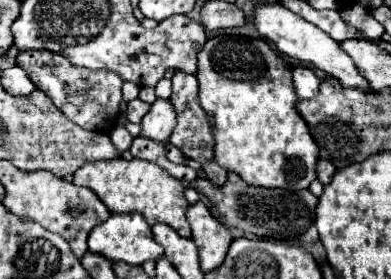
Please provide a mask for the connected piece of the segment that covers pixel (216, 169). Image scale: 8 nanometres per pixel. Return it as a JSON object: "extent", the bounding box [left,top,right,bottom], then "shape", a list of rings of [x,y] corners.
{"extent":[169,72,227,186],"shape":[[[175,72],[175,76],[173,76],[171,82],[173,82],[173,94],[171,94],[169,100],[171,100],[171,104],[173,104],[175,112],[177,112],[177,126],[175,126],[175,130],[173,130],[173,134],[171,134],[171,138],[169,138],[169,142],[171,142],[173,146],[177,146],[177,148],[183,152],[183,156],[187,156],[187,158],[191,158],[191,160],[197,160],[197,162],[201,164],[201,168],[205,170],[209,182],[213,182],[215,186],[225,184],[227,172],[225,172],[225,170],[215,162],[215,158],[213,158],[215,140],[213,140],[211,124],[209,124],[209,118],[205,116],[203,108],[199,106],[199,98],[197,98],[197,88],[199,88],[199,84],[197,84],[197,78],[195,78],[193,74]]]}

